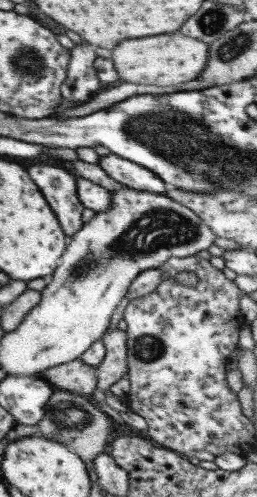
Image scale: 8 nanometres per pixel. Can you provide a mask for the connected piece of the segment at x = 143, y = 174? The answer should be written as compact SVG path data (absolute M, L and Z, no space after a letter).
M109 154L106 157L99 157L96 164L109 178L129 189L155 194L164 194L167 191L168 187L152 171L121 159L117 155Z

